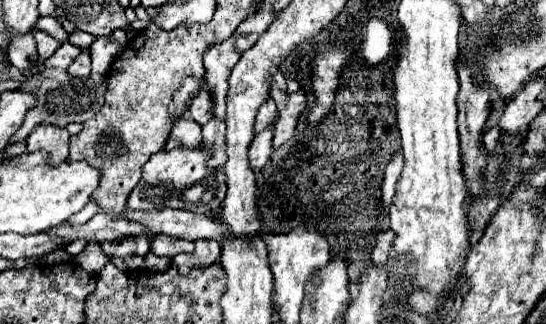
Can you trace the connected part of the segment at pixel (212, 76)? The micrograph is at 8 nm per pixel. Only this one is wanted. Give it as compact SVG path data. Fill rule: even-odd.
M233 37L213 45L205 57L205 71L207 71L207 85L211 87L211 101L213 101L213 117L225 119L225 101L223 97L227 97L227 77L231 73L231 69L235 67L235 63L239 61L239 55L235 53L233 47Z

